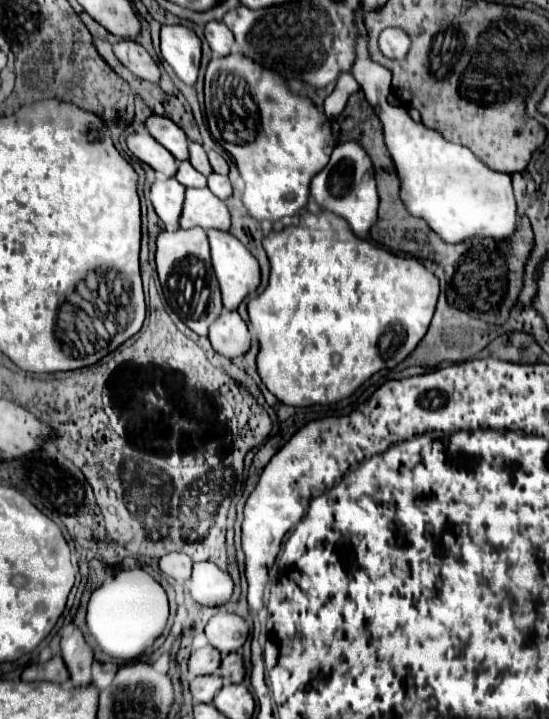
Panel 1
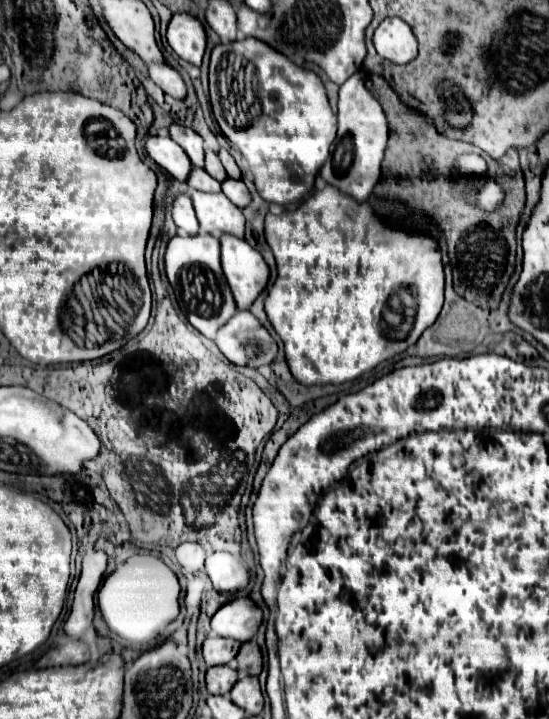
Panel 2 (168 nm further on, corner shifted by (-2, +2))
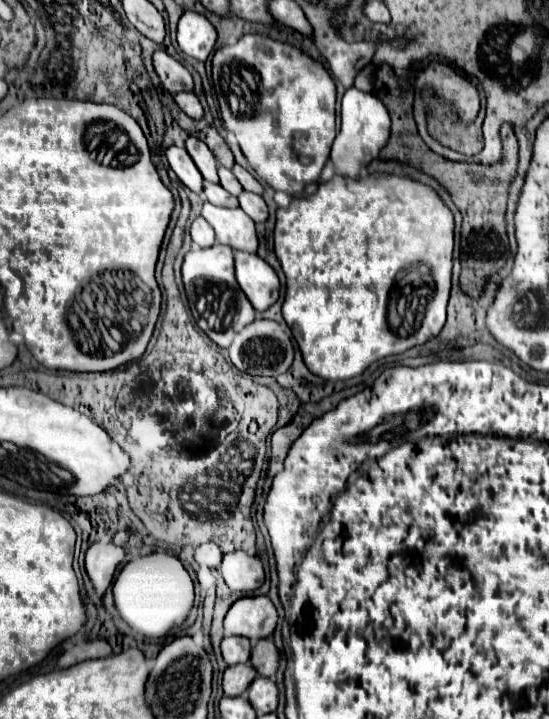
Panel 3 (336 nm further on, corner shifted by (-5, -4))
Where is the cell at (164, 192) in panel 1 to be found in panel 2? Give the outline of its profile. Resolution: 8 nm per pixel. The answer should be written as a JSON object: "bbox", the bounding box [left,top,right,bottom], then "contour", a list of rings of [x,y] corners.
{"bbox":[172,194,198,234],"contour":[[[178,194],[172,200],[172,218],[174,218],[174,224],[178,226],[178,232],[184,232],[184,234],[198,232],[198,220],[188,194]]]}

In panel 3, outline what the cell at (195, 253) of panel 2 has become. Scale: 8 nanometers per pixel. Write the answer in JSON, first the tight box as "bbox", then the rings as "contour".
{"bbox":[183,244,257,348],"contour":[[[215,244],[213,248],[193,248],[183,262],[183,284],[189,298],[189,308],[199,328],[221,348],[229,348],[233,336],[251,324],[257,316],[249,300],[245,298],[241,286],[235,280],[233,268],[233,250],[223,244]]]}

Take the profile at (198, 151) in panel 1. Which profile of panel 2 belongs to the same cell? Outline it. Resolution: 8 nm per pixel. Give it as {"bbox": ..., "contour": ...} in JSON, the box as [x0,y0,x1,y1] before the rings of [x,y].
{"bbox":[204,148,226,180],"contour":[[[206,148],[204,168],[206,168],[206,170],[208,170],[208,174],[212,174],[212,178],[216,178],[216,180],[226,178],[226,170],[222,168],[222,164],[220,164],[220,160],[218,160],[218,154],[216,154],[216,152],[212,152],[210,148]]]}

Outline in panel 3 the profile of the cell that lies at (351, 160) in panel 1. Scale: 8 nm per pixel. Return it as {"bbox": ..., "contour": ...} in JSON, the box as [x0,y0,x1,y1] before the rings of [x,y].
{"bbox":[331,86,391,178],"contour":[[[355,86],[347,88],[341,102],[341,132],[335,138],[333,150],[331,150],[335,172],[349,178],[357,178],[361,168],[379,156],[379,150],[389,140],[389,128],[391,128],[391,120],[389,120],[387,108],[381,104],[379,98],[375,98],[373,94],[361,92]]]}

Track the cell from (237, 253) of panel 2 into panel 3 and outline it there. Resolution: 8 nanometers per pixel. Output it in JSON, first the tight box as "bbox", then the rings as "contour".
{"bbox":[235,252,279,312],"contour":[[[235,252],[235,276],[257,312],[265,312],[279,300],[279,276],[257,254]]]}

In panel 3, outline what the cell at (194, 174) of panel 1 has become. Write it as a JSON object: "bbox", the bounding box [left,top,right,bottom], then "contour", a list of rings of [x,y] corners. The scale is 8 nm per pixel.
{"bbox":[203,182,239,208],"contour":[[[205,182],[205,188],[203,188],[203,198],[215,206],[223,206],[223,208],[239,208],[239,202],[235,196],[231,196],[223,186],[219,184],[211,184],[211,182]]]}

